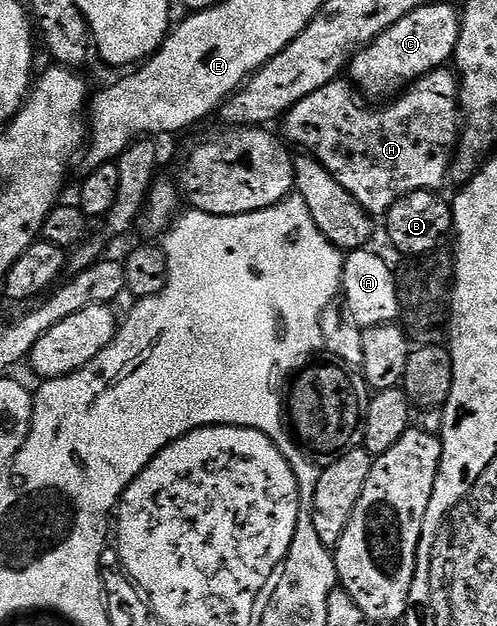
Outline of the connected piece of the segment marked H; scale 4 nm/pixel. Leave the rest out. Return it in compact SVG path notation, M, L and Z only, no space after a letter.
M450 69L429 71L385 105L374 106L378 108L366 107L367 100L356 93L353 82L342 82L335 81L324 85L324 89L316 89L316 93L304 97L304 101L286 112L281 120L285 142L299 143L303 152L320 160L324 169L328 169L328 173L332 173L372 217L385 216L392 205L406 195L442 189L446 178L451 178L452 160L460 138L460 80L457 74Z

